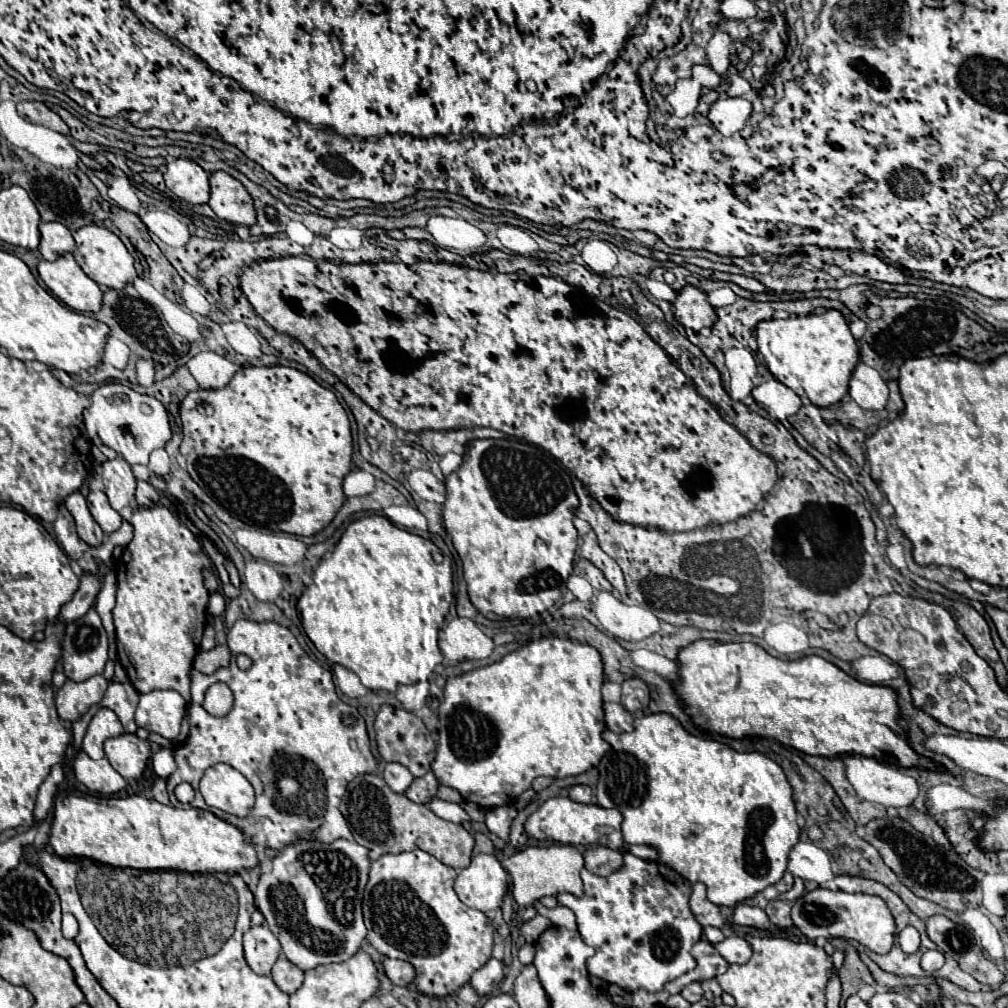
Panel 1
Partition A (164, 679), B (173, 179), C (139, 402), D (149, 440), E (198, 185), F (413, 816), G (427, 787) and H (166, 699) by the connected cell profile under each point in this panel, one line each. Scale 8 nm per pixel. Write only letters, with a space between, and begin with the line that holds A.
A
B E
C D
F
G
H

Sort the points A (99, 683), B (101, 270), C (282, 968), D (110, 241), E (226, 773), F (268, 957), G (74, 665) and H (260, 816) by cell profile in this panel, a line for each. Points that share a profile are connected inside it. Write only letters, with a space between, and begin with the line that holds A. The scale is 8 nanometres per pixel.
A
B D
C
E
F
G
H

